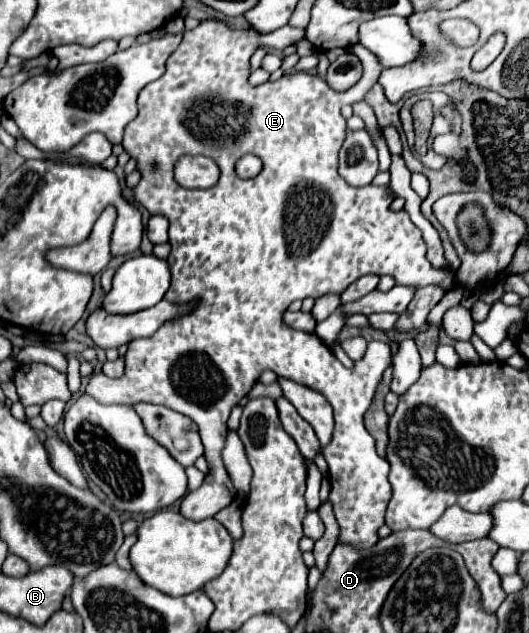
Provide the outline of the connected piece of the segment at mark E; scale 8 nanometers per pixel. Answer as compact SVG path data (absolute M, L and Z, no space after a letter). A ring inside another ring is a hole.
M207 19L183 33L181 45L167 61L167 73L141 91L137 99L139 115L129 123L123 137L123 149L137 161L141 173L141 181L133 187L133 199L151 215L169 219L171 261L167 259L167 263L173 279L165 299L171 303L201 299L201 305L189 317L177 319L177 323L165 323L153 337L131 341L125 353L123 377L111 379L103 373L91 375L85 391L101 403L133 405L145 401L165 405L197 423L205 445L209 473L197 491L189 491L181 499L181 515L191 521L213 517L235 497L235 487L221 459L227 437L227 419L231 409L251 391L261 371L271 369L279 377L321 391L335 413L333 441L325 447L325 459L329 463L331 503L341 527L339 541L355 547L371 547L379 539L377 529L383 525L385 509L391 499L391 485L387 481L389 463L377 455L375 439L367 433L363 415L371 405L383 371L391 363L389 343L371 341L363 359L359 359L353 369L345 369L315 333L289 329L283 325L281 317L295 299L321 297L327 293L341 295L351 283L369 273L391 275L397 279L397 285L411 285L417 289L437 285L443 287L443 291L457 287L457 273L431 267L425 259L421 231L413 227L413 221L405 211L393 213L389 209L393 201L389 187L369 185L369 189L355 189L337 173L337 153L345 141L341 107L363 101L383 71L379 59L367 47L363 49L358 43L353 45L363 74L359 83L345 93L335 93L319 75L309 72L284 74L279 81L267 81L257 87L249 85L250 59L258 48L266 46L283 50L304 38L304 29L290 25L273 33L257 33L251 27L237 29L223 21ZM247 153L253 153L263 161L263 171L255 179L245 181L235 175L235 163ZM181 155L211 157L221 171L219 183L205 191L185 189L175 183L171 163L177 163Z

